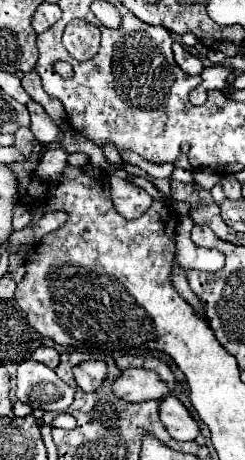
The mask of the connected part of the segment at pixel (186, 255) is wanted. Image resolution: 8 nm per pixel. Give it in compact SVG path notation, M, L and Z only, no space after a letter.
M181 217L179 219L179 229L177 229L177 249L175 249L175 259L181 269L202 270L206 272L217 272L224 267L225 256L215 248L197 247L189 239L189 231L195 223L191 217Z

